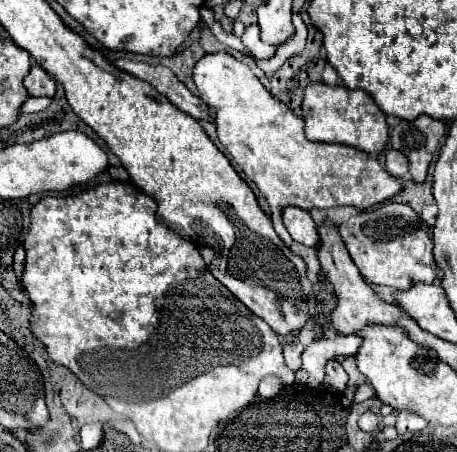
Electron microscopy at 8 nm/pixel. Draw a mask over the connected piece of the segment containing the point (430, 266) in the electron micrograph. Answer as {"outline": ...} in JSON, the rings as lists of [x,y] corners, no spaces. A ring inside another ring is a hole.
{"outline":[[[384,203],[382,207],[354,215],[346,223],[340,225],[340,235],[346,243],[346,249],[352,257],[352,261],[356,263],[356,267],[360,269],[364,279],[374,285],[390,285],[394,289],[406,291],[406,289],[412,289],[414,283],[432,283],[438,277],[438,265],[432,255],[434,245],[432,245],[432,237],[430,237],[430,227],[406,203]]]}

